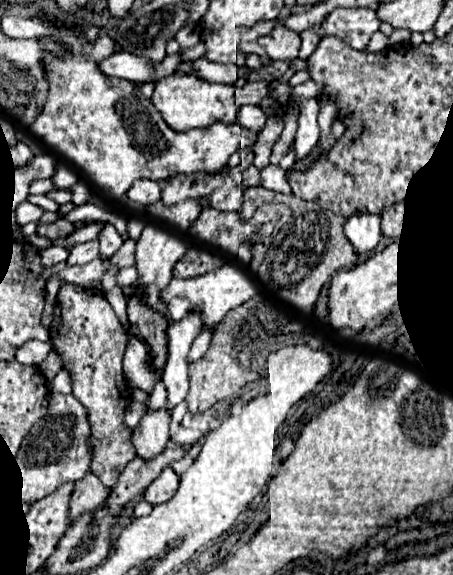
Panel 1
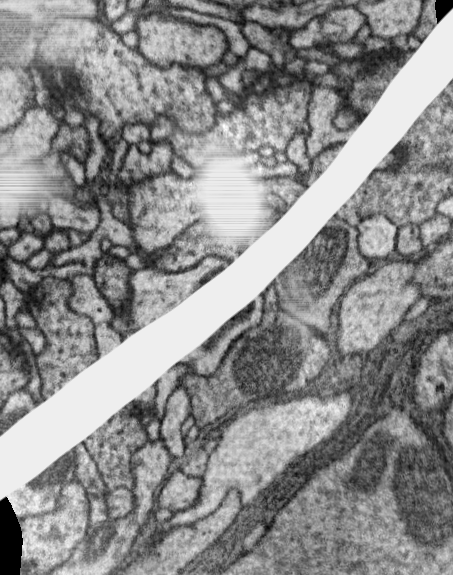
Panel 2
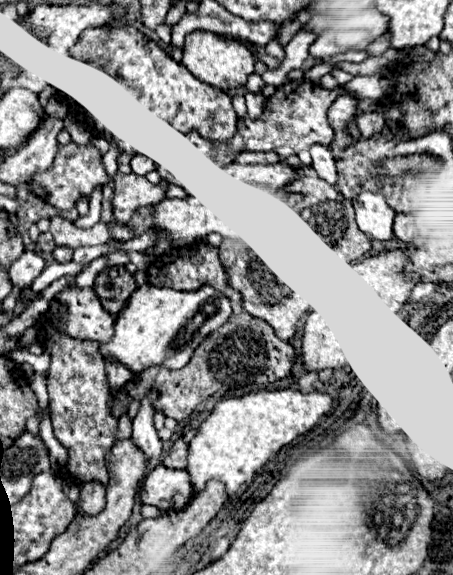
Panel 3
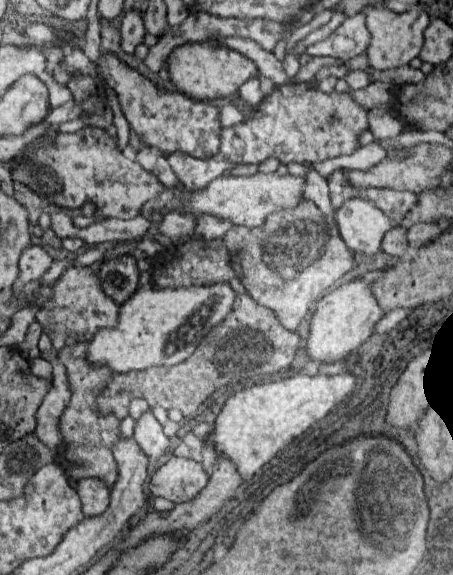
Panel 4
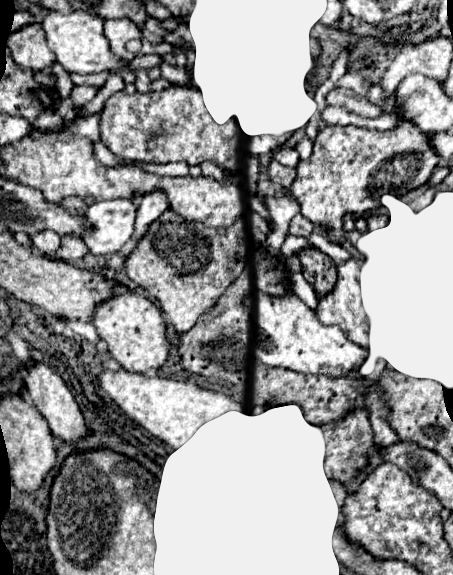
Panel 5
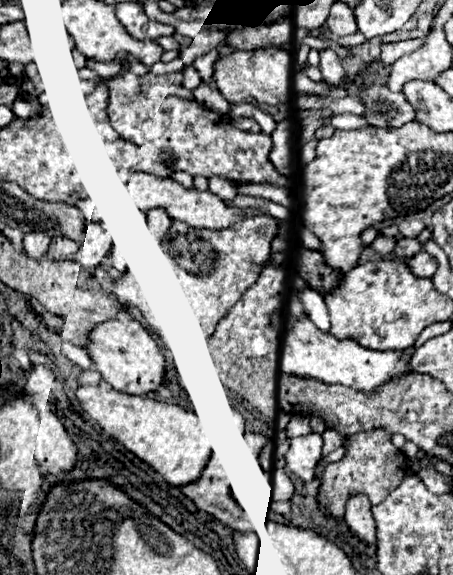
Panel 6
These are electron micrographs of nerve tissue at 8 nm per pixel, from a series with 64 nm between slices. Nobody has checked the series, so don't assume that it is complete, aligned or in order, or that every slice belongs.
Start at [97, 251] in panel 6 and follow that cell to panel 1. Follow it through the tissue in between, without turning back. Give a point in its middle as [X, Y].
[364, 230]

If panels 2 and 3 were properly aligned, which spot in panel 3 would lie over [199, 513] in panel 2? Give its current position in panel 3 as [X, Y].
[178, 508]

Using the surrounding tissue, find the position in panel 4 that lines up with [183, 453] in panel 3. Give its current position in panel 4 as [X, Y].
[190, 445]

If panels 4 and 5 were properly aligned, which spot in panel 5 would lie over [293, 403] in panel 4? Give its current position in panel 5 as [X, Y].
[168, 404]

